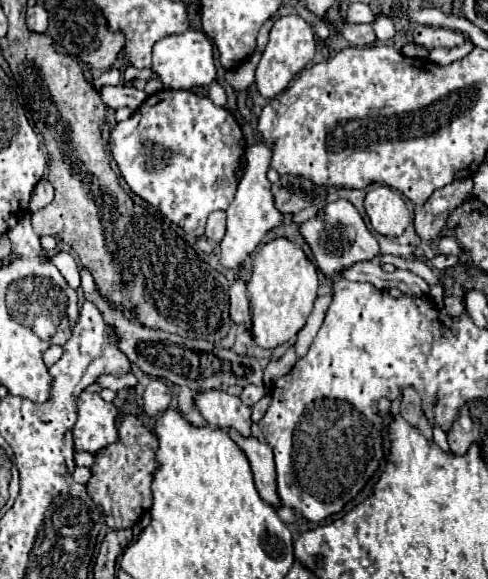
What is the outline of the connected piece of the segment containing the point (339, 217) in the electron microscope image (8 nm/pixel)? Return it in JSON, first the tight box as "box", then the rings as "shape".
{"box":[299,199,379,277],"shape":[[[337,199],[333,203],[327,203],[323,211],[319,211],[315,217],[299,225],[299,235],[307,241],[315,255],[315,263],[319,271],[325,277],[335,277],[341,275],[343,269],[349,269],[351,265],[359,261],[371,261],[379,257],[379,243],[367,229],[363,217],[355,209],[353,203],[347,199]]]}

